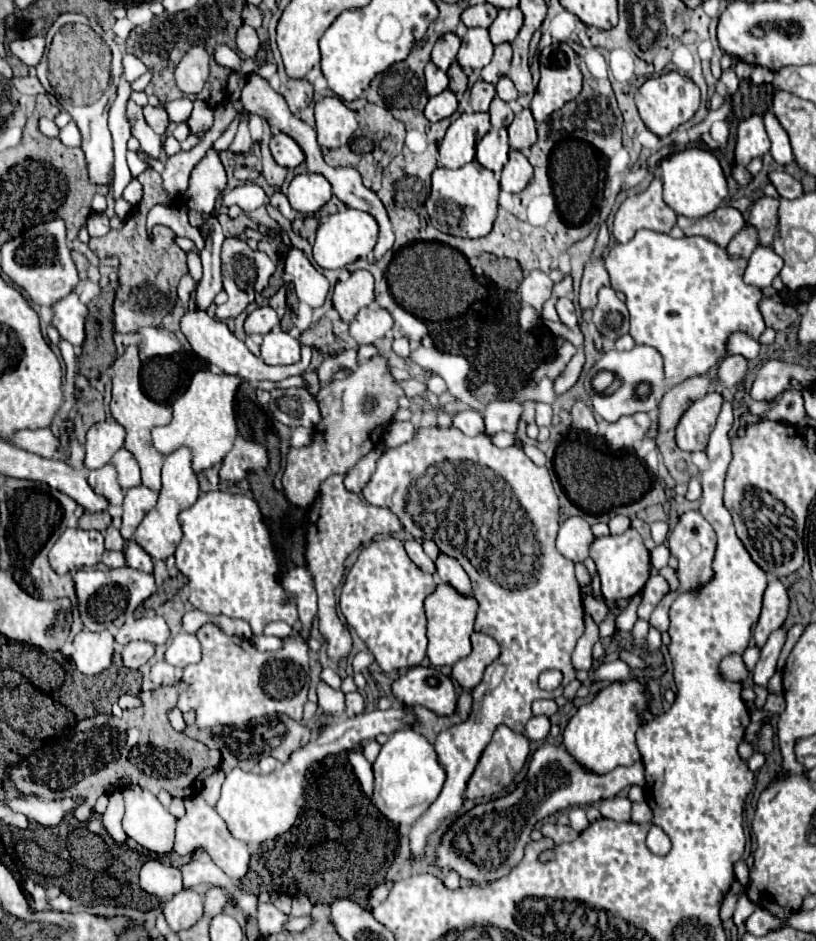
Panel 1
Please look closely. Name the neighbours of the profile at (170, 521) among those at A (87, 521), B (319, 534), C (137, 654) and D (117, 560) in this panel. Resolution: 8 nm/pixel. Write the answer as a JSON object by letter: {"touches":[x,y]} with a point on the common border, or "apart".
{"A":"apart","B":"apart","C":"apart","D":"apart"}

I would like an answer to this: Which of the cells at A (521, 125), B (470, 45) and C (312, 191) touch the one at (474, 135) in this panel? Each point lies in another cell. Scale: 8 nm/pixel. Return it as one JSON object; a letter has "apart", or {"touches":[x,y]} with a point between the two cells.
{"A":"apart","B":"apart","C":"apart"}

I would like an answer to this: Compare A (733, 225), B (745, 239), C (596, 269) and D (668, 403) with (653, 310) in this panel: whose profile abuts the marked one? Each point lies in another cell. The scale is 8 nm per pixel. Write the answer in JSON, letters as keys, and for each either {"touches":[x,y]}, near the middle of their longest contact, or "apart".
{"A":{"touches":[707,238]},"B":{"touches":[734,256]},"C":{"touches":[606,270]},"D":{"touches":[689,379]}}

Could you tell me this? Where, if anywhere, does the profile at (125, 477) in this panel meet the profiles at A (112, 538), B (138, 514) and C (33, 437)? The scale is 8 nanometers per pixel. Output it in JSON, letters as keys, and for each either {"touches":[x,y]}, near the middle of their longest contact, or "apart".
{"A":"apart","B":{"touches":[133,487]},"C":"apart"}

